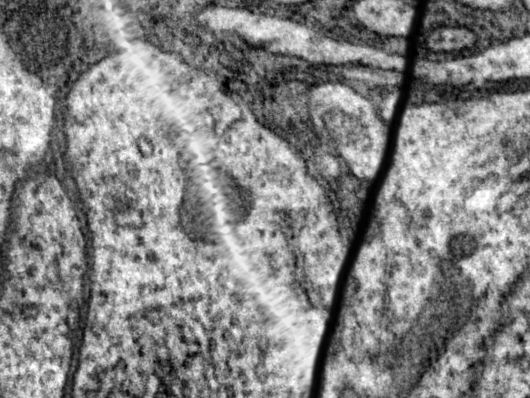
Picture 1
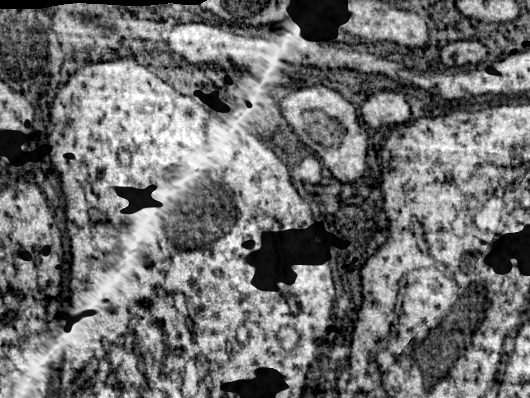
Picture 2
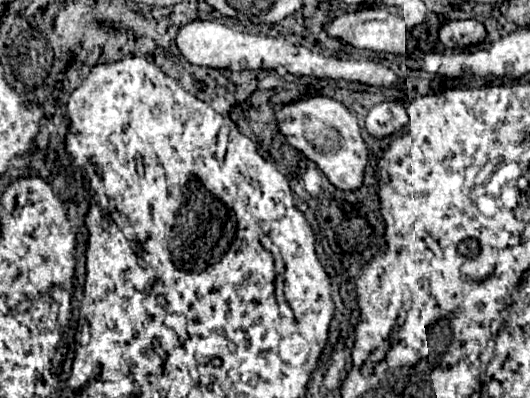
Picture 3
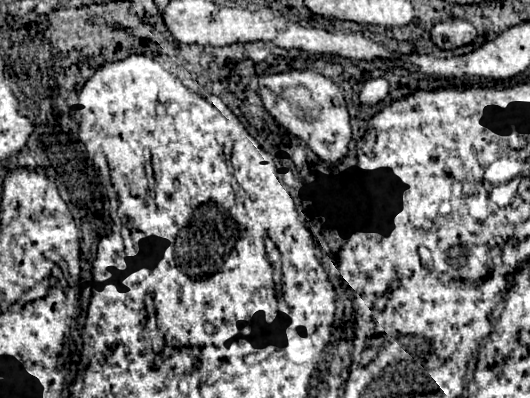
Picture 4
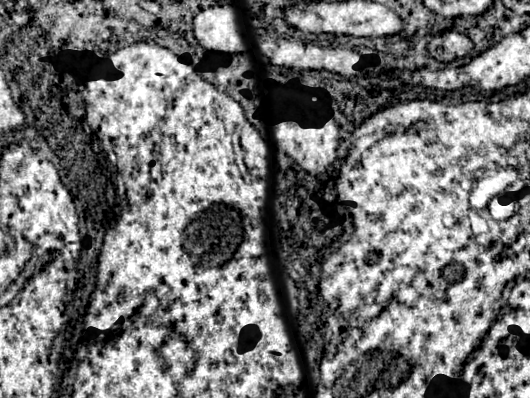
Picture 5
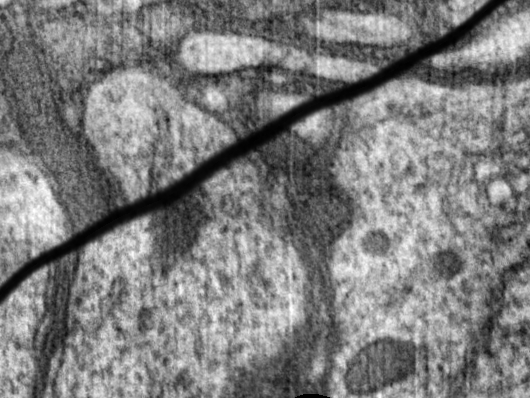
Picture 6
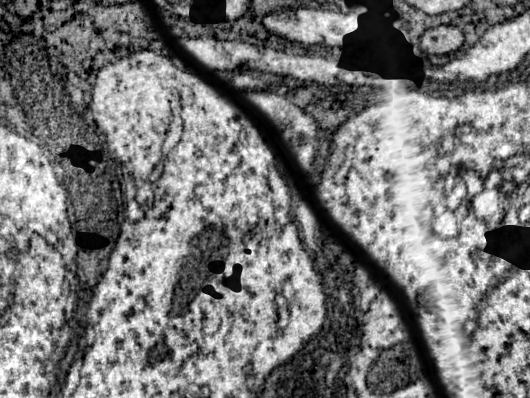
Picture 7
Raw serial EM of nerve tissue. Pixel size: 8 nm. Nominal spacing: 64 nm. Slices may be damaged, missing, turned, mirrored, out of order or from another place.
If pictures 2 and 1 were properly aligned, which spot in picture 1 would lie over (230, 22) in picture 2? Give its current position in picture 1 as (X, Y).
(247, 3)

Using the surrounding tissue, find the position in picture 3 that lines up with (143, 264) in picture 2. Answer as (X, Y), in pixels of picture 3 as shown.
(150, 276)

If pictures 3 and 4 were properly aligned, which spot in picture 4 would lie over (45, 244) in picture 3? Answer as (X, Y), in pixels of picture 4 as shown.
(51, 242)

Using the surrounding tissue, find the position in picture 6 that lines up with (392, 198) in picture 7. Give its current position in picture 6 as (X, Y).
(396, 165)

